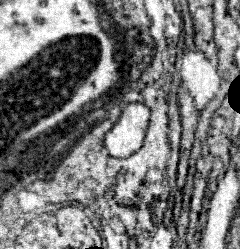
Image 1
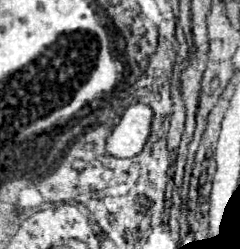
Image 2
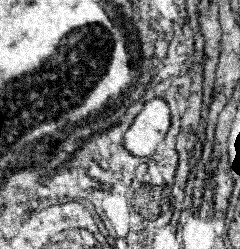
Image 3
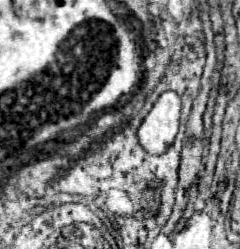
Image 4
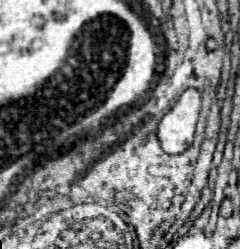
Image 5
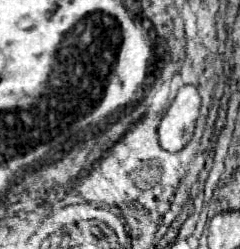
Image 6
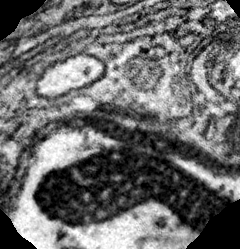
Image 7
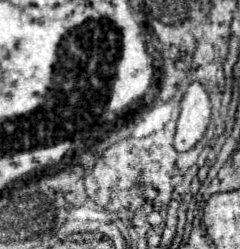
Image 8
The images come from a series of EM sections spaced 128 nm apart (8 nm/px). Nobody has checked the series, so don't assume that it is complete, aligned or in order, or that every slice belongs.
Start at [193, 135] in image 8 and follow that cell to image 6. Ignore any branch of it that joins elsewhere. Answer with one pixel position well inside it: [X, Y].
[176, 130]

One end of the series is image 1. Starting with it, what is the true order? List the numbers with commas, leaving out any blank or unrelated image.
1, 2, 3, 4, 5, 6, 7, 8

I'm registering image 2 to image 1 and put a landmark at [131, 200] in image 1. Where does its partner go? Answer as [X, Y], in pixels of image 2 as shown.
[125, 200]

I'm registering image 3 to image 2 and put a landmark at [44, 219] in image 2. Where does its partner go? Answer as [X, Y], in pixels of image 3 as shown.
[50, 218]

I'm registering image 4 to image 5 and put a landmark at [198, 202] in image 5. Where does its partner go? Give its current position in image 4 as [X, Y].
[188, 203]

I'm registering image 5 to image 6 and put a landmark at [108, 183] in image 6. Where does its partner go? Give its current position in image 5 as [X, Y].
[118, 182]

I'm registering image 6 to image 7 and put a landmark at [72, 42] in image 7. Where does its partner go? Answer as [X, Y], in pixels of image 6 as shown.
[214, 137]

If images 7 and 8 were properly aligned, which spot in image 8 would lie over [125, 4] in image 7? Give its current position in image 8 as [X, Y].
[203, 210]

